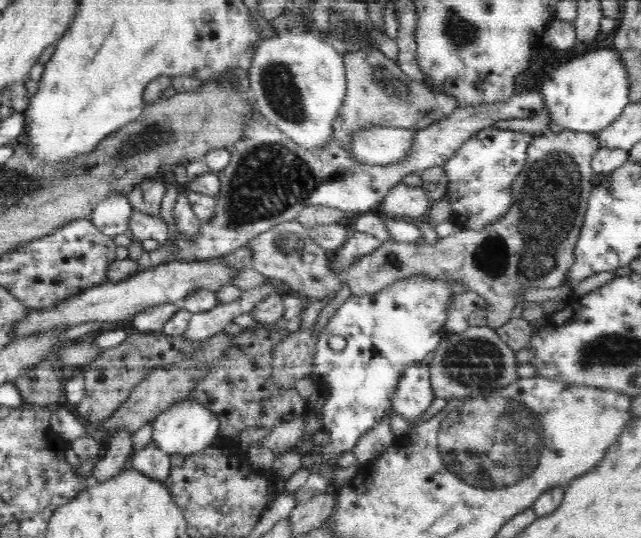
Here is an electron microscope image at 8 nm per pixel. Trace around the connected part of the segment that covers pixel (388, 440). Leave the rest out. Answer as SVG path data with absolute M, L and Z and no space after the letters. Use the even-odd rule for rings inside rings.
M384 419L384 424L375 424L370 431L364 432L359 443L353 449L358 466L377 460L393 446L395 435L390 429L390 419Z

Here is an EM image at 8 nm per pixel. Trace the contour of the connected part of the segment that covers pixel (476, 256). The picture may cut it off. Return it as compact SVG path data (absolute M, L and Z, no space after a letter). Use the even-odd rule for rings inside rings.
M547 132L534 137L527 148L524 168L511 184L512 206L504 216L481 229L459 227L453 235L439 238L435 244L384 241L378 250L352 262L339 276L345 278L352 296L378 292L390 283L413 273L430 274L438 278L457 278L466 282L467 287L482 296L490 306L487 310L487 326L494 330L504 327L504 324L511 320L511 313L524 289L560 286L572 266L574 247L584 224L590 193L595 187L591 160L599 151L598 142L595 135L586 132Z

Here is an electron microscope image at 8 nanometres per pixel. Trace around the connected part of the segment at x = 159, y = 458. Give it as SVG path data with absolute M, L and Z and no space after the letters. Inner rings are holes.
M151 443L143 450L134 452L129 464L140 474L164 482L170 472L169 458L170 456Z

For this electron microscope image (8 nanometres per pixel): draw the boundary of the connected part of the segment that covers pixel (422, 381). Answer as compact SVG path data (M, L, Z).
M428 360L412 366L396 388L396 400L392 400L394 414L402 416L408 423L418 420L432 404L435 392L431 390Z

